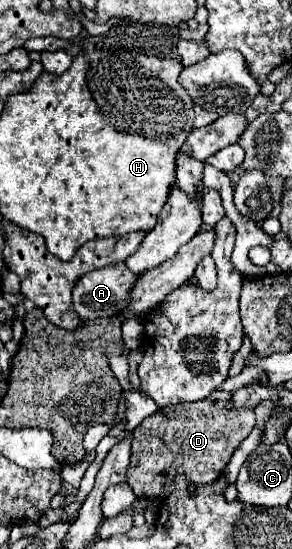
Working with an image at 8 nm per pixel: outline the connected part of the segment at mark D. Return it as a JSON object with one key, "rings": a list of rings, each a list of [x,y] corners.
{"rings":[[[212,391],[204,401],[168,405],[168,409],[158,409],[134,429],[128,485],[136,497],[168,497],[174,477],[180,473],[196,485],[214,483],[222,475],[234,451],[256,425],[252,409],[226,409],[230,397],[230,393]]]}

